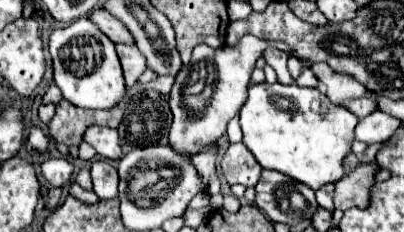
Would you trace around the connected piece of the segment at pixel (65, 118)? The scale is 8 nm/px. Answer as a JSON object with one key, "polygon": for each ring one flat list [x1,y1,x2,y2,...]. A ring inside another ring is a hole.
{"polygon":[[60,100,56,104,56,114,48,124,48,132,56,142,62,142,66,146,80,146,84,138,84,130,92,124,118,128,122,122,124,110,122,106,114,106,110,110,86,110,72,106,68,100]]}

